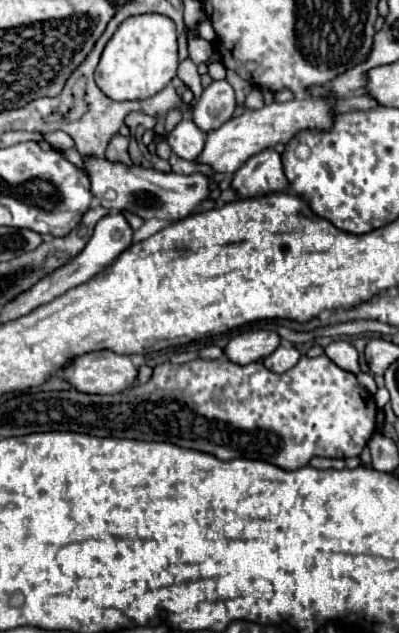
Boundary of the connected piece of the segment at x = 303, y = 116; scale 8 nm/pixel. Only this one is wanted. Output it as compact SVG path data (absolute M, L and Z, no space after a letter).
M296 97L288 103L270 103L262 109L244 109L242 115L232 117L218 129L206 133L206 145L202 153L194 159L200 165L210 165L218 173L236 173L240 165L252 155L274 147L276 143L288 143L300 129L328 129L336 113L330 101L316 101L316 97Z

